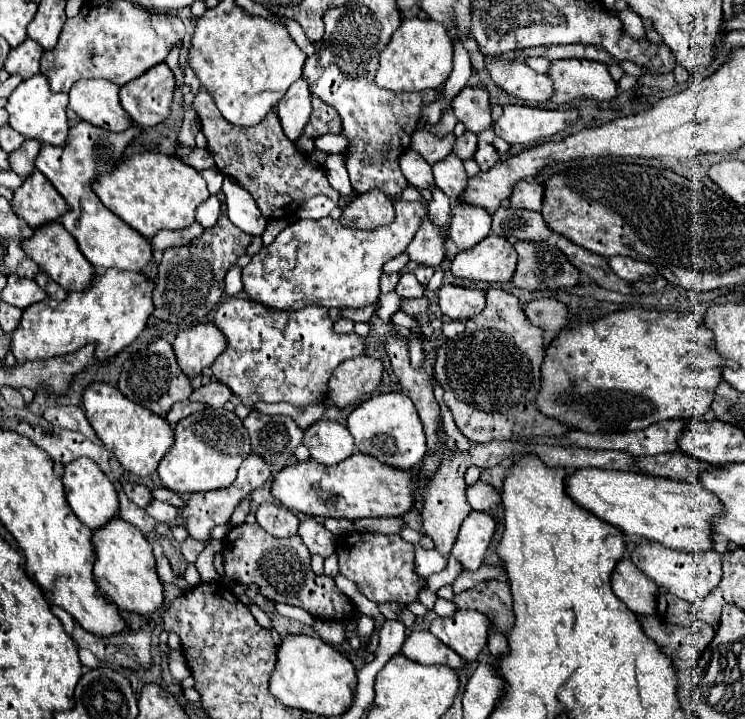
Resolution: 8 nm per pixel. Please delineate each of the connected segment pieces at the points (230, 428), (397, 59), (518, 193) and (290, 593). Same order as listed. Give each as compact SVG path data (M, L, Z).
M206 407L202 413L192 413L174 427L174 445L162 457L158 475L162 483L176 493L198 493L224 489L236 479L240 463L250 455L250 437L242 419L236 413L216 413Z
M402 19L400 27L394 31L390 43L380 53L380 67L376 73L376 85L394 93L402 91L422 91L440 87L452 73L454 47L444 29L444 25L432 19Z
M520 181L510 195L510 205L514 209L540 211L542 199L544 199L544 187L542 185L538 185L536 181Z
M242 523L228 533L224 537L224 549L222 549L224 573L230 581L244 585L256 583L260 585L260 593L264 597L302 607L312 617L324 621L342 621L354 617L356 613L354 603L336 587L332 577L314 575L314 571L310 571L308 555L310 555L308 547L298 535L288 539L276 539L270 533L266 533L260 525L248 525L248 523Z

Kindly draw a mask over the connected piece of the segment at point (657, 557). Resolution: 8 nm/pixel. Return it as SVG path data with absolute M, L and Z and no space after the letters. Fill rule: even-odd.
M646 541L644 545L636 545L632 549L630 559L656 585L664 587L672 595L686 599L690 603L698 603L702 597L706 597L720 583L720 577L722 577L722 559L720 559L720 553L716 553L716 551L706 551L706 553L694 555L694 553L670 549L658 541Z

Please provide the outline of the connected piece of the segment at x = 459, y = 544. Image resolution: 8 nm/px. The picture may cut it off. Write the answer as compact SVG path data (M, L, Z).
M470 511L470 515L464 519L458 539L452 547L452 555L462 563L464 569L472 571L484 563L494 527L494 519L482 511Z

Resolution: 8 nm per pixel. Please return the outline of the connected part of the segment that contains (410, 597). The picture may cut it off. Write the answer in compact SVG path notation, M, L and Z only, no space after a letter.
M350 533L338 541L340 573L352 579L358 589L374 603L396 601L400 605L416 601L424 581L414 573L414 545L406 543L400 535L384 533Z

